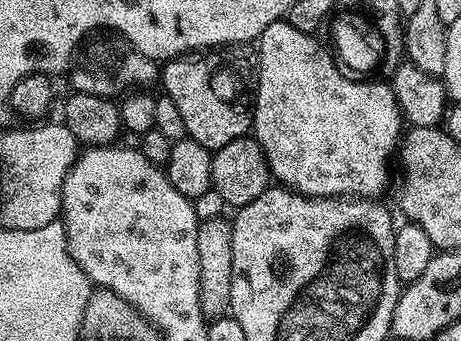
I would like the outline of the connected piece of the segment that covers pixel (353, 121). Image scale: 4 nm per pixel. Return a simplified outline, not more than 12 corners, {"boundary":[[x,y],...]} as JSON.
{"boundary":[[312,33],[259,35],[252,136],[274,182],[377,199],[392,84]]}

